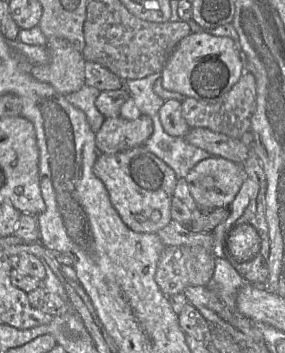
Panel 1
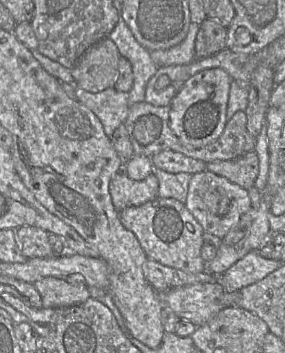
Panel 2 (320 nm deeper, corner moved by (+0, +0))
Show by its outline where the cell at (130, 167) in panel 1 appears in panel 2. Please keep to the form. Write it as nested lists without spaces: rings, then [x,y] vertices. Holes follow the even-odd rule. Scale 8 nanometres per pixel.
[[[158,197],[141,206],[123,209],[119,217],[123,226],[136,236],[148,258],[185,272],[204,273],[201,249],[205,232],[185,204],[173,198]]]

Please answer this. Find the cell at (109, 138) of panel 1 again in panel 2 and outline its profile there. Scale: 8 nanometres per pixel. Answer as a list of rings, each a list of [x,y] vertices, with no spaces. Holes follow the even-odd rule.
[[[121,170],[117,172],[109,183],[109,192],[115,209],[120,212],[127,207],[141,206],[158,198],[159,182],[154,173],[144,180],[130,179]]]

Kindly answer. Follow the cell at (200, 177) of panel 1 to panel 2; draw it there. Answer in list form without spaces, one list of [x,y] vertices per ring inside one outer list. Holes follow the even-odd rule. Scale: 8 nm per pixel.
[[[205,170],[192,175],[185,206],[205,233],[222,239],[239,223],[241,216],[251,209],[251,199],[248,190],[230,182],[225,177]]]

